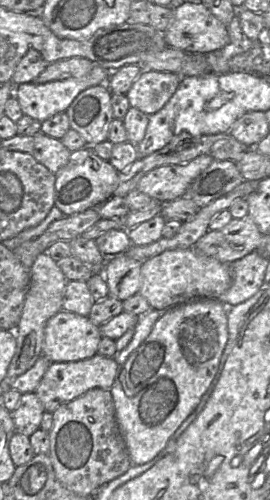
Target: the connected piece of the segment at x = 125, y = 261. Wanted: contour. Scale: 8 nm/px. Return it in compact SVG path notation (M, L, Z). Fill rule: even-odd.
M127 255L108 257L102 265L102 274L108 284L109 295L121 301L139 294L141 288L141 264Z

